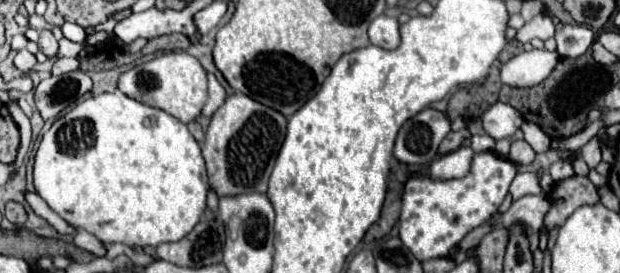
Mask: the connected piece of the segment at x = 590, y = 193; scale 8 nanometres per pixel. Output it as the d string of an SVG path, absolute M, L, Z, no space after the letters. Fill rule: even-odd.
M569 177L561 183L555 183L551 193L553 207L545 217L545 227L553 229L565 223L565 219L581 205L595 205L599 201L595 185L587 177Z

